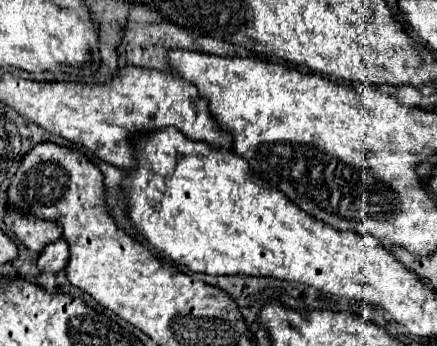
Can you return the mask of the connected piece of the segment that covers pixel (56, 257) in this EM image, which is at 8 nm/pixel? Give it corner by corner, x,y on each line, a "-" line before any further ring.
64,238
48,244
40,258
38,258
38,268
40,272
50,272
50,274
58,274
60,270
66,268
68,264
68,258
70,258
70,248
68,248
68,242

